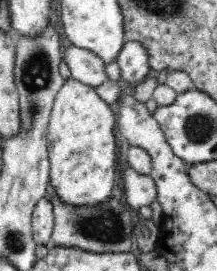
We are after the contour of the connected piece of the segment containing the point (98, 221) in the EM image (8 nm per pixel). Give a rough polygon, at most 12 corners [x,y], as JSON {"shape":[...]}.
{"shape":[[49,177],[51,247],[132,249],[137,217],[110,193],[68,203]]}

